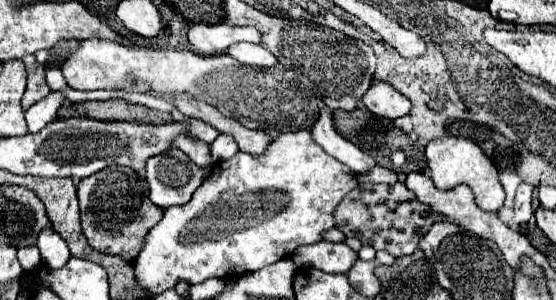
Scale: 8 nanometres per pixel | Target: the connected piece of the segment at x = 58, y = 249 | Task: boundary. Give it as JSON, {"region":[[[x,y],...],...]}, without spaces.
{"region":[[[44,230],[38,236],[38,250],[42,254],[42,262],[48,268],[62,268],[70,260],[70,250],[66,242],[54,230]]]}

